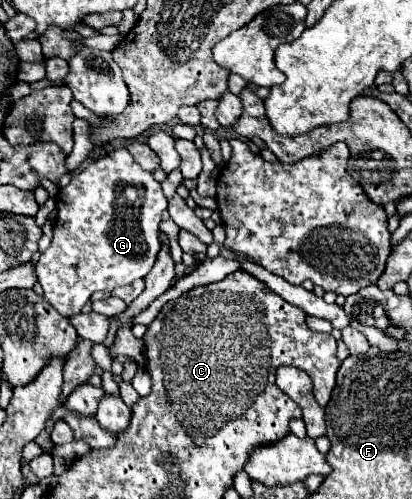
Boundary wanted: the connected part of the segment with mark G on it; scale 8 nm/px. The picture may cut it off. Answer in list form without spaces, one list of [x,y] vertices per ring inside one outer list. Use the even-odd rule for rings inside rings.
[[[114,147],[96,161],[90,161],[84,169],[74,171],[70,183],[56,197],[56,207],[58,217],[52,245],[40,255],[36,263],[36,277],[44,289],[44,299],[60,315],[72,317],[80,313],[94,291],[114,291],[116,287],[130,285],[134,279],[150,273],[160,251],[158,225],[162,221],[162,211],[168,207],[168,199],[152,173],[144,171],[126,151],[126,147]]]

